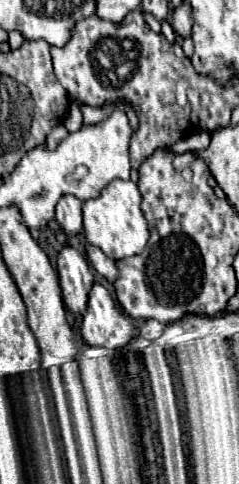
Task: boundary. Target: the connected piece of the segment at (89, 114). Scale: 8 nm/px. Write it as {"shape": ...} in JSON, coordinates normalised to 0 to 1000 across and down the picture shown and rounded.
{"shape":[[[481,215],[448,227],[431,223],[381,223],[381,219],[347,219],[347,252],[414,252],[414,244],[439,244],[464,227],[481,223]]]}

